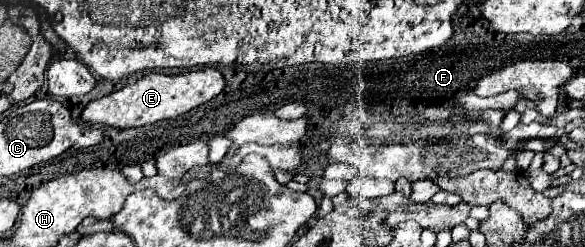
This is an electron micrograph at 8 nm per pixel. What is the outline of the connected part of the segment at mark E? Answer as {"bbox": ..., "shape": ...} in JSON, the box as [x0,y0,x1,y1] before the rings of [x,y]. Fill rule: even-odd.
{"bbox":[82,67,226,129],"shape":[[[214,67],[186,71],[180,75],[148,73],[148,75],[140,77],[136,83],[130,83],[130,85],[122,87],[120,91],[114,91],[110,95],[86,105],[86,109],[82,111],[82,121],[92,123],[92,125],[120,127],[120,129],[144,127],[144,125],[152,125],[156,121],[184,115],[184,113],[192,111],[194,107],[214,99],[218,93],[224,91],[224,87],[226,87],[224,75]]]}

